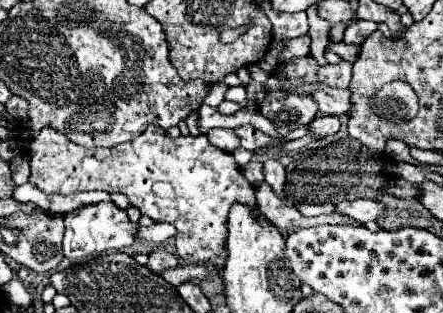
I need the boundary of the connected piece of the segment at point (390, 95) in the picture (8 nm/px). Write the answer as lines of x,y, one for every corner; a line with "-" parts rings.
391,81
373,99
373,111
389,121
409,121
417,113
417,95
405,81

